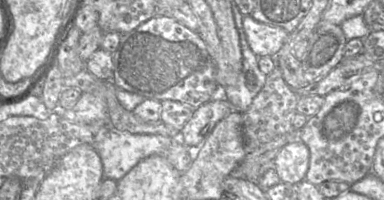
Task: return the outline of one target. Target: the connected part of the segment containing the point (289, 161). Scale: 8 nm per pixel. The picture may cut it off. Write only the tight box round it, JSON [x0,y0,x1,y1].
[272,139,310,184]

